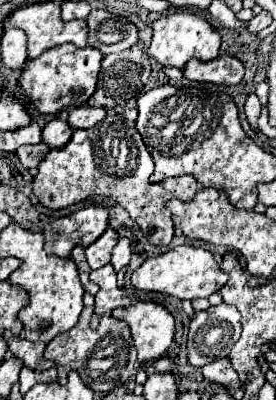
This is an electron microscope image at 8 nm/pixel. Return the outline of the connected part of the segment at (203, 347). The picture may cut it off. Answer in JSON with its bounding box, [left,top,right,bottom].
[187,305,241,367]

